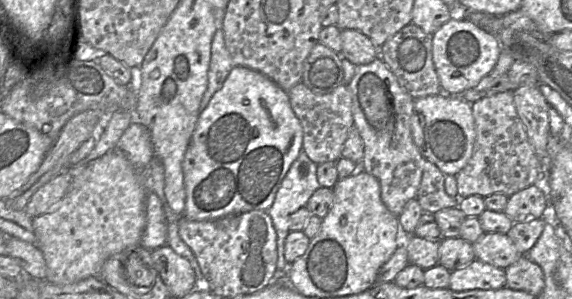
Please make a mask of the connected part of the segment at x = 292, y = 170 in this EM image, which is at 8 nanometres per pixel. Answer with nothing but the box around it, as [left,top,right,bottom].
[268,150,320,275]

